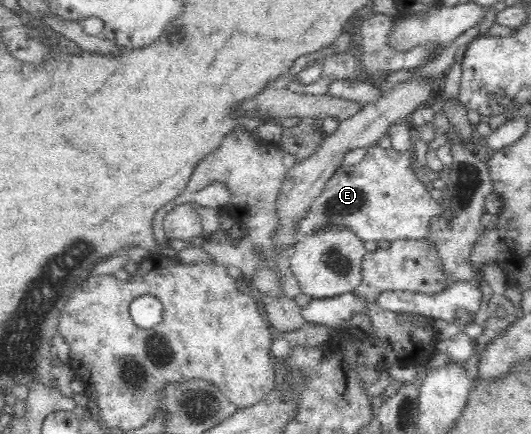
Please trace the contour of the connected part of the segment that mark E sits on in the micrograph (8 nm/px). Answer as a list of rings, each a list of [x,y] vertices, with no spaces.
[[[414,146],[406,152],[367,147],[363,159],[354,165],[344,162],[324,190],[314,199],[309,211],[295,224],[301,239],[330,226],[346,226],[364,242],[400,239],[426,239],[428,226],[443,210],[438,200],[432,199],[425,184],[418,181],[411,156]]]

